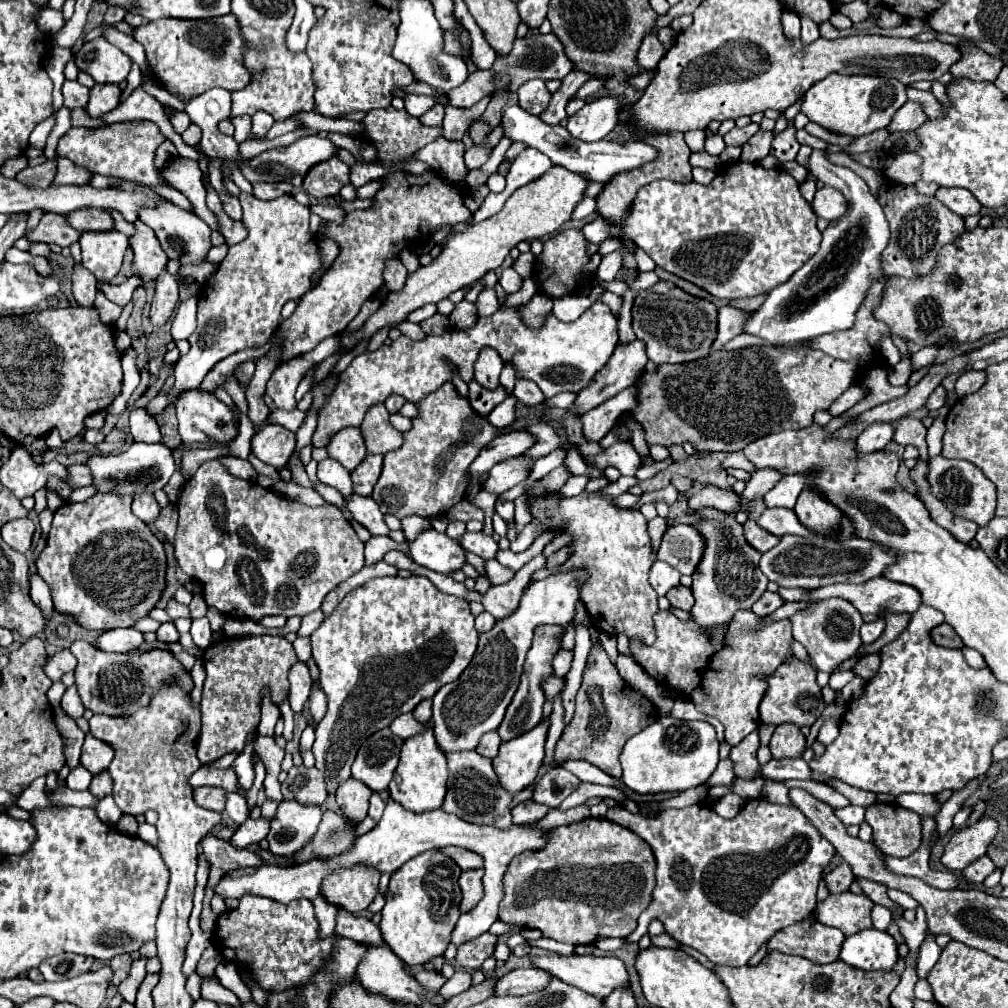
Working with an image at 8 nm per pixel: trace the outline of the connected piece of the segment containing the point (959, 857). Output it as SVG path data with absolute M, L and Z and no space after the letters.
M982 818L974 826L952 834L950 842L944 846L940 862L948 870L964 870L968 864L986 854L988 844L994 840L998 830L996 820Z

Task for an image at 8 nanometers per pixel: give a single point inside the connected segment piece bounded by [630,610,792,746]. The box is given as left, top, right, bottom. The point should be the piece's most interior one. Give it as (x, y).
(681, 657)

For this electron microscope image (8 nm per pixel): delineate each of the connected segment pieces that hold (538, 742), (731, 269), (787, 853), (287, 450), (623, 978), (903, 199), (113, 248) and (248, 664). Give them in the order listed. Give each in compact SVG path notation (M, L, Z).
M540 722L530 732L500 746L500 752L492 760L492 766L496 768L500 784L504 784L508 792L516 794L532 786L532 782L536 780L544 758L546 732L548 722Z
M734 162L718 172L708 186L696 182L678 184L672 180L654 180L646 184L640 188L624 218L622 230L656 262L656 266L722 300L766 294L778 284L784 284L816 254L822 240L816 228L816 214L802 198L800 184L784 168L766 170L750 162Z
M758 798L746 802L738 816L730 820L720 818L712 808L700 804L664 810L652 820L614 806L608 808L606 820L636 832L654 850L658 864L656 888L642 916L660 920L668 936L696 948L712 964L724 966L744 966L780 928L808 918L816 906L818 880L836 854L832 844L820 836L800 810L774 810L772 802L758 802Z
M270 424L264 426L254 438L252 438L252 452L266 464L278 468L284 466L292 452L296 448L296 436L294 432L286 430L284 426Z
M542 954L542 956L532 956L530 958L534 968L546 970L552 976L564 980L566 984L572 984L576 988L582 988L584 992L596 996L596 998L606 998L616 986L628 986L628 974L622 964L622 960L614 956L558 956L558 954Z
M886 178L878 188L878 202L890 222L890 242L882 252L882 268L890 276L914 278L920 274L930 274L936 264L936 254L944 244L950 244L964 232L964 218L948 212L936 196L924 196L916 192L912 184L896 184L896 180Z
M84 232L80 238L82 264L98 280L112 280L122 266L124 252L128 248L128 238L118 232Z
M220 636L202 656L206 680L202 690L202 734L198 738L198 760L202 764L216 762L228 752L242 754L250 732L260 724L262 690L270 690L272 704L280 706L290 694L288 672L298 662L298 656L284 636Z

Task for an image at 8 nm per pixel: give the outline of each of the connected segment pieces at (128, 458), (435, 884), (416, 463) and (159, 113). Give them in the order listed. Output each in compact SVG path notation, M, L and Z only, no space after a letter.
M132 442L130 448L118 456L92 456L88 460L88 468L94 476L94 486L98 492L118 492L134 496L138 492L156 492L164 488L170 480L170 476L176 470L176 462L172 456L172 450L164 444L144 444L144 442Z
M428 850L424 854L418 854L416 858L408 860L402 868L398 868L394 872L394 876L390 878L390 886L388 886L388 898L386 904L382 908L382 920L380 920L380 932L384 942L390 946L392 952L396 952L396 956L400 956L406 966L424 966L430 960L434 960L436 956L442 956L446 946L450 944L448 936L452 936L452 928L456 926L456 920L460 918L460 886L458 886L458 876L460 876L460 868L444 854L440 854L438 850Z
M450 382L420 400L416 406L420 408L420 416L412 420L412 430L404 432L404 446L384 456L382 476L372 492L382 514L392 514L400 520L406 516L446 516L452 504L466 498L466 486L470 480L468 470L480 450L496 432L508 434L512 430L520 430L525 424L525 419L520 418L504 430L492 428L488 420L476 416L470 402L462 398Z
M142 86L134 88L132 94L128 96L128 100L122 102L116 110L108 112L102 120L110 122L110 124L120 122L120 120L150 120L160 128L160 132L166 138L172 140L180 157L198 161L195 147L184 143L180 134L176 133L172 124L170 124L166 112L164 112L164 106L154 96L150 96Z

